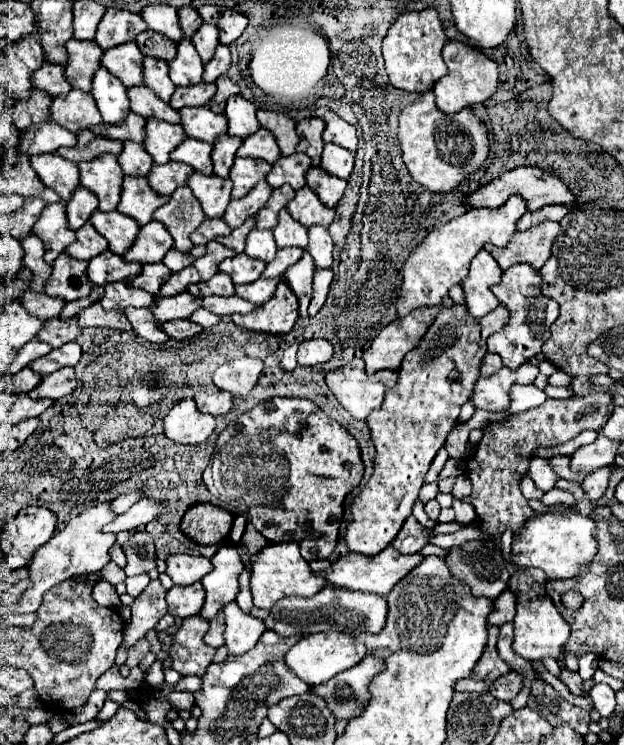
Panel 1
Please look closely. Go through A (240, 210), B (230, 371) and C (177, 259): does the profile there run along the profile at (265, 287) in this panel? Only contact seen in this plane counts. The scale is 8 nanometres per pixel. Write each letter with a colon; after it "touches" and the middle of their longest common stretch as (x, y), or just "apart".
A: apart
B: apart
C: apart

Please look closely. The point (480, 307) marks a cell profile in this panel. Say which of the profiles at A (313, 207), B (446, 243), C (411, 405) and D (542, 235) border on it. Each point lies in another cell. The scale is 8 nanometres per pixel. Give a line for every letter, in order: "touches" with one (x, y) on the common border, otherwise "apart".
A: apart
B: touches (469, 266)
C: touches (480, 317)
D: touches (493, 258)

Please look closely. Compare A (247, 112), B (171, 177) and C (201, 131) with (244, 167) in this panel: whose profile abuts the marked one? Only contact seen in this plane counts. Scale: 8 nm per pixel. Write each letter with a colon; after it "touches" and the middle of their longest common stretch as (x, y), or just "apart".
A: apart
B: apart
C: apart

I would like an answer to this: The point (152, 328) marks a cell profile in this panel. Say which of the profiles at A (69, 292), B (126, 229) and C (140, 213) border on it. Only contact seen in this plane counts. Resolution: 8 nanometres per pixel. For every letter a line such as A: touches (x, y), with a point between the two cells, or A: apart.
A: apart
B: apart
C: apart

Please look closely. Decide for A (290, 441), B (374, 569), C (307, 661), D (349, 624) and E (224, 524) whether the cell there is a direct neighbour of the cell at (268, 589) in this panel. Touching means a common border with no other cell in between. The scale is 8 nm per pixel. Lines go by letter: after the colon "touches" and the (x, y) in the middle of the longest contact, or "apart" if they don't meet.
A: touches (297, 545)
B: touches (320, 576)
C: apart
D: touches (297, 595)
E: apart

